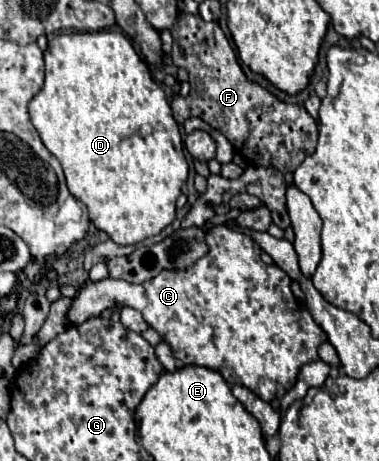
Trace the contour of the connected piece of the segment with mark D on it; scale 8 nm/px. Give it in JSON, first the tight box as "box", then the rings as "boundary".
{"box":[28,31,189,245],"boundary":[[[98,31],[98,33],[62,33],[56,35],[48,41],[48,49],[44,51],[44,61],[46,61],[46,77],[44,77],[44,85],[40,87],[40,91],[30,99],[28,103],[28,113],[32,119],[32,125],[36,127],[42,143],[48,147],[48,151],[52,155],[58,157],[58,161],[62,163],[64,175],[66,175],[66,183],[70,193],[82,201],[88,207],[88,215],[90,221],[100,229],[106,231],[110,235],[112,241],[116,241],[118,245],[134,245],[140,243],[146,237],[152,237],[156,233],[160,233],[166,225],[170,225],[176,217],[176,199],[182,191],[182,185],[186,183],[189,173],[189,166],[182,151],[182,137],[180,137],[180,129],[178,123],[172,117],[172,109],[166,101],[164,91],[154,83],[154,79],[150,77],[148,65],[146,61],[136,53],[134,45],[130,43],[130,39],[120,33],[120,31]]]}

